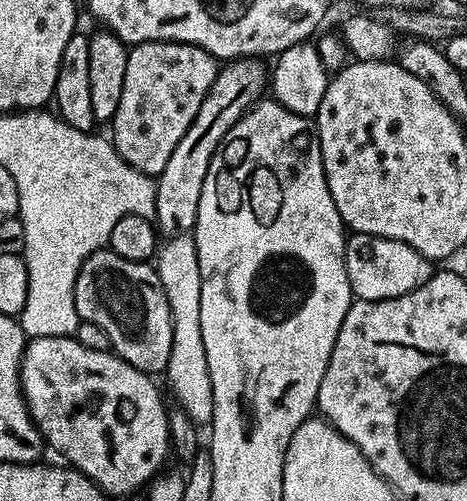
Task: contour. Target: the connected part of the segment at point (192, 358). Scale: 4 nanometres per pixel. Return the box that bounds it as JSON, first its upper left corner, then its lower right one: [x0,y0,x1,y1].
[155,233,213,424]

